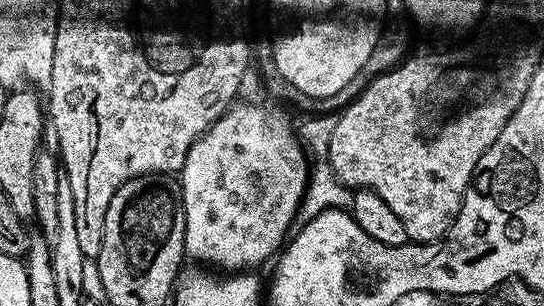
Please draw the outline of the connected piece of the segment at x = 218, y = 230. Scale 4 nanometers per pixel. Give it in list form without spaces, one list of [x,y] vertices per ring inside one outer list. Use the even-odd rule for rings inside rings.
[[[233,102],[222,118],[214,121],[211,129],[190,145],[190,153],[186,153],[186,161],[178,172],[187,258],[224,273],[256,269],[252,267],[266,262],[268,258],[271,260],[285,246],[293,230],[292,222],[297,222],[310,178],[309,152],[298,134],[297,124],[295,127],[291,117],[280,108],[283,106],[263,107],[260,103],[240,102]]]

